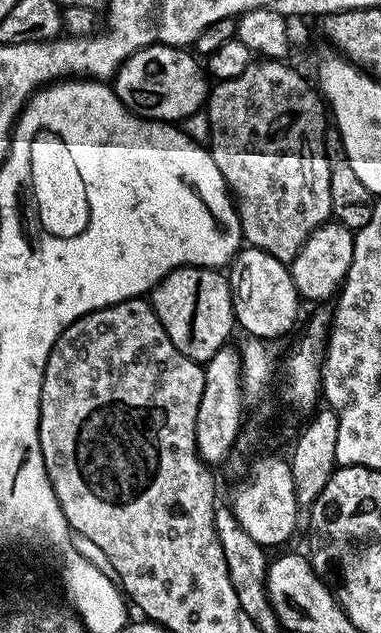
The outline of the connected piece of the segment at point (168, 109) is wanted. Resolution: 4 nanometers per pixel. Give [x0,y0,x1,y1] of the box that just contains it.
[111,44,207,122]

